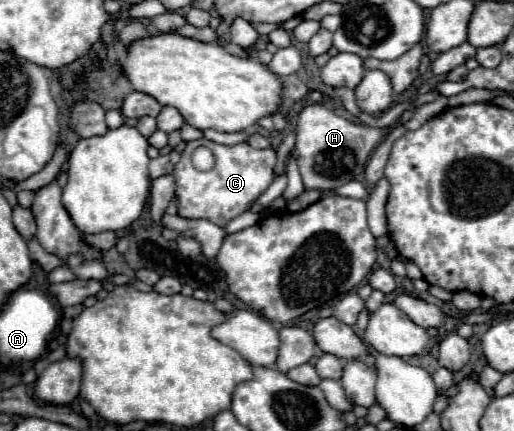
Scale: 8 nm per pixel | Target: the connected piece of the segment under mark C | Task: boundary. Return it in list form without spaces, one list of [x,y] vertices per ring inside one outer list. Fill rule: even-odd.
[[[206,138],[188,142],[180,162],[174,168],[176,180],[176,198],[178,198],[178,214],[184,218],[206,218],[218,226],[226,226],[232,218],[250,210],[256,198],[274,182],[276,174],[276,150],[272,146],[264,150],[256,150],[250,144],[242,142],[236,146],[224,146],[210,142]],[[198,146],[206,146],[212,150],[216,164],[212,170],[196,170],[192,164],[192,152]]]

